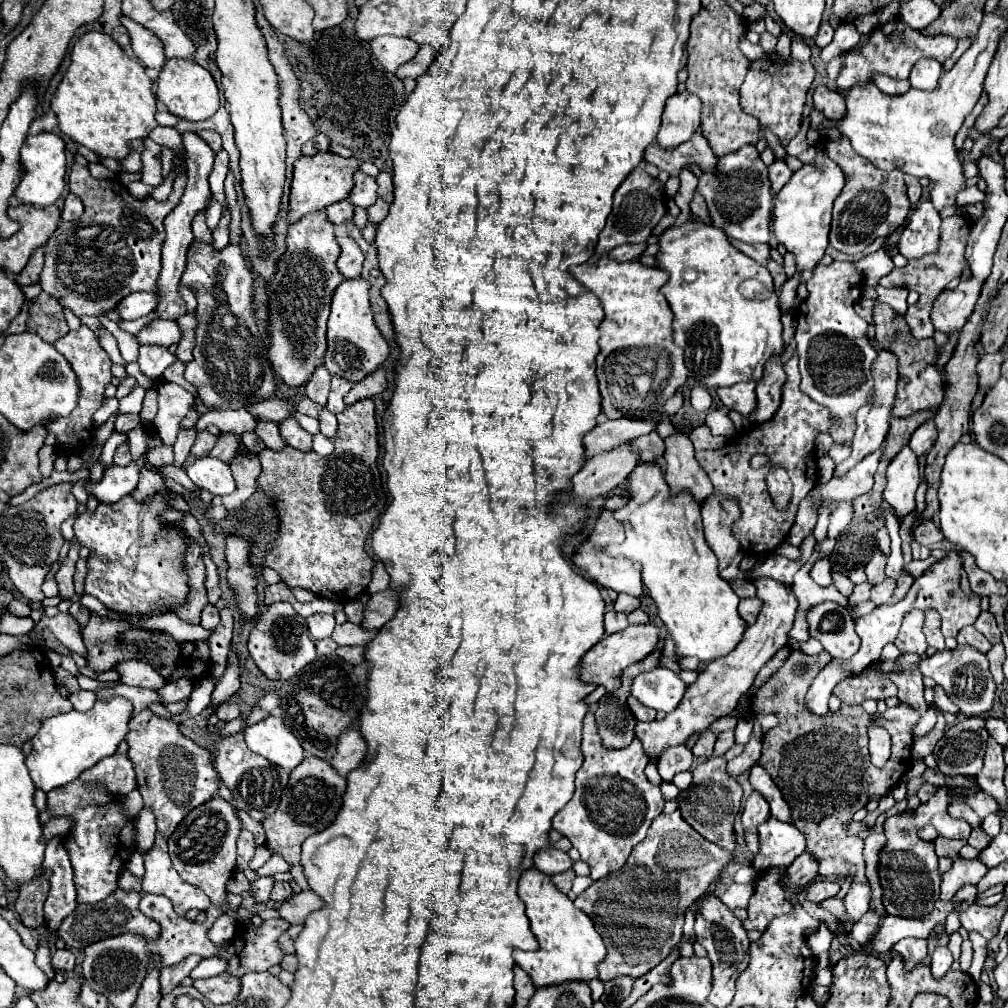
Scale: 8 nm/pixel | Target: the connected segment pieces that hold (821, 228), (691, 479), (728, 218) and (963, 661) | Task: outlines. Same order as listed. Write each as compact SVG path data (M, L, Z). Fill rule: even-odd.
M816 147L814 163L802 165L792 179L782 187L774 201L774 235L778 243L786 245L796 255L798 269L814 269L828 247L828 231L832 217L832 203L846 185L846 175L824 151Z
M676 431L664 439L666 443L666 481L674 493L690 491L698 503L712 493L712 483L694 457L694 445L684 431Z
M746 145L740 151L718 159L718 171L714 175L702 173L698 191L708 203L710 219L716 227L722 227L730 237L756 245L770 241L772 221L772 195L766 165L760 161L760 153L754 145Z
M958 645L956 649L936 651L932 657L920 663L920 673L926 677L932 677L940 687L944 687L946 695L960 705L960 711L964 715L974 717L974 715L982 715L992 709L994 695L996 695L996 683L990 673L988 659L974 647ZM970 667L972 667L972 675L970 675Z

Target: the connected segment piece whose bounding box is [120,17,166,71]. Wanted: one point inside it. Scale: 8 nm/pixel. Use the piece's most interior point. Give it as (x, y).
(146, 47)

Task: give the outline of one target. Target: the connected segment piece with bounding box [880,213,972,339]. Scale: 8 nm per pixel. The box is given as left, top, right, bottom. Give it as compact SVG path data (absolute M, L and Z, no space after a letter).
M956 213L952 217L946 217L942 221L942 227L940 227L940 251L936 255L926 255L926 257L920 257L920 259L912 259L908 261L906 267L902 269L892 269L888 275L884 275L880 279L880 285L882 287L906 287L908 291L918 291L920 293L920 311L918 311L918 319L910 319L908 327L912 329L912 335L916 335L916 339L922 339L922 337L930 337L934 327L932 327L932 321L928 317L928 311L926 311L926 305L932 307L932 303L936 301L936 297L940 295L942 289L946 289L946 285L952 281L952 279L958 279L962 277L962 271L964 267L968 267L968 261L966 261L966 245L968 245L968 239L970 239L970 233L972 233L972 223Z

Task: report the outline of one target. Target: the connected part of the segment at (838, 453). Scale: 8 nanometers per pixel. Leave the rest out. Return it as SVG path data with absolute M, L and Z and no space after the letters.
M832 445L832 449L828 451L828 455L834 459L834 463L838 465L838 463L842 463L844 459L848 459L850 457L850 445Z

